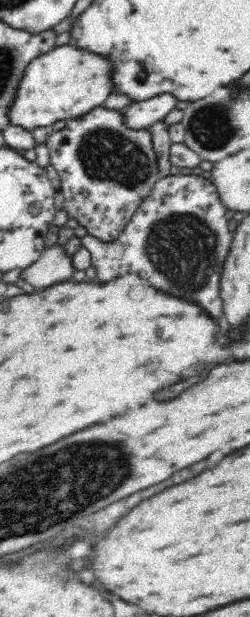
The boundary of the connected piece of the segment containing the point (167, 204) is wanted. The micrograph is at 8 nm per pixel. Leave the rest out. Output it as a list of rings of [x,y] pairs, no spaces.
[[[169,175],[160,177],[149,196],[141,202],[141,206],[131,217],[125,229],[119,233],[117,239],[101,241],[86,234],[80,239],[81,245],[91,256],[91,266],[97,273],[99,283],[109,283],[123,275],[137,275],[153,285],[157,291],[169,297],[187,297],[181,301],[189,301],[201,307],[213,321],[221,317],[221,295],[219,295],[219,281],[233,241],[229,232],[229,223],[225,217],[225,207],[219,200],[219,195],[209,179],[200,175]]]

